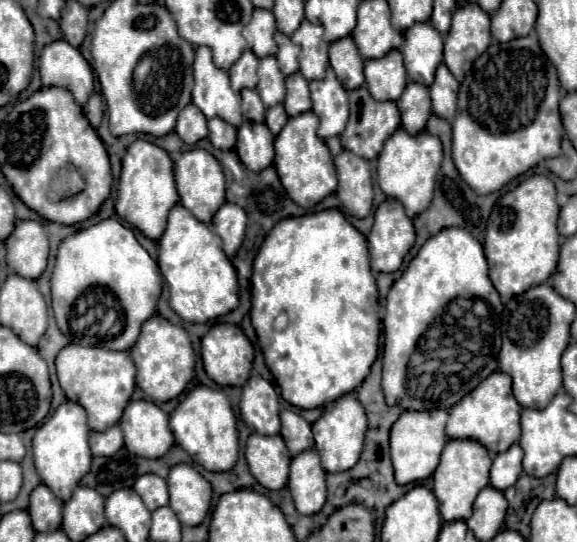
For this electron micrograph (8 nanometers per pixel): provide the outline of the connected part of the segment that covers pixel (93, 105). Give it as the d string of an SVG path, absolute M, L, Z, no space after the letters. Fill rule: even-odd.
M92 94L92 96L88 98L88 102L84 104L84 114L86 114L86 118L92 122L94 128L100 126L102 116L104 116L104 104L102 104L102 96L100 96L100 94Z

